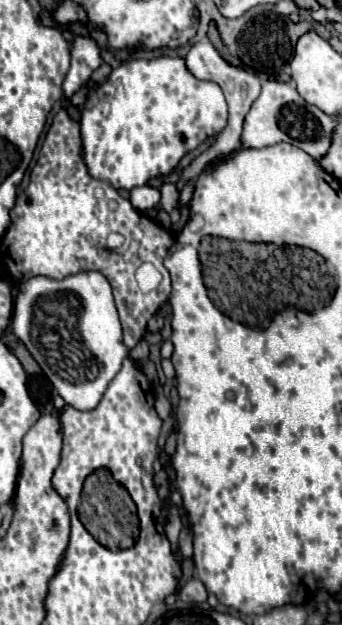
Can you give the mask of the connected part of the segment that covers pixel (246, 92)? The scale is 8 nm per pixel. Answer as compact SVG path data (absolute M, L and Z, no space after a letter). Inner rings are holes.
M200 41L200 43L192 45L192 49L190 49L188 55L186 55L186 67L188 67L188 71L190 71L196 79L214 81L214 83L218 83L218 85L222 87L222 91L224 91L224 95L226 95L226 103L228 103L228 125L226 125L226 129L218 135L216 143L199 155L181 172L180 179L176 184L179 192L188 181L196 180L202 169L210 162L210 159L220 157L220 155L224 155L224 153L230 153L234 147L238 147L240 135L242 135L244 117L246 117L246 113L248 113L252 101L260 95L260 79L258 79L252 71L246 71L246 69L242 69L242 67L230 65L228 61L224 61L224 59L220 57L220 53L216 51L216 47L214 47L210 41Z

